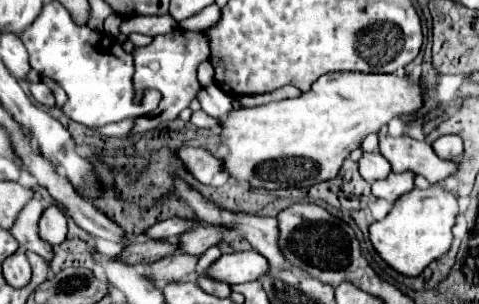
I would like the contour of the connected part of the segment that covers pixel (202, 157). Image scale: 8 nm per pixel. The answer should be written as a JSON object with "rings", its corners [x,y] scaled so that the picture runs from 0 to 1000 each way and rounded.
{"rings":[[[374,480],[361,493],[361,507],[378,526],[378,539],[390,553],[395,572],[407,579],[420,605],[436,605],[449,566],[461,559],[461,526],[441,513],[424,487],[395,487],[395,480]]]}

